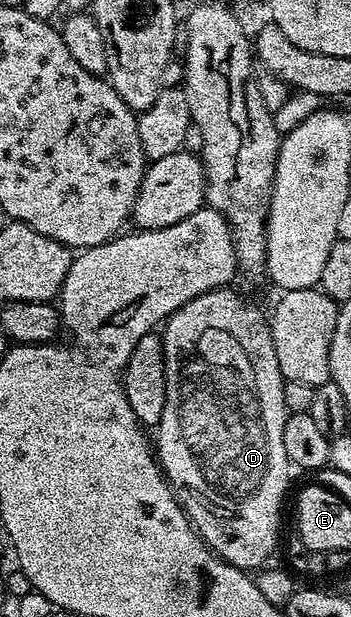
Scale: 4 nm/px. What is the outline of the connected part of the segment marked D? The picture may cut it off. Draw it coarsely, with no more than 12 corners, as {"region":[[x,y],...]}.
{"region":[[267,313],[164,321],[156,459],[199,536],[258,570],[292,465]]}

